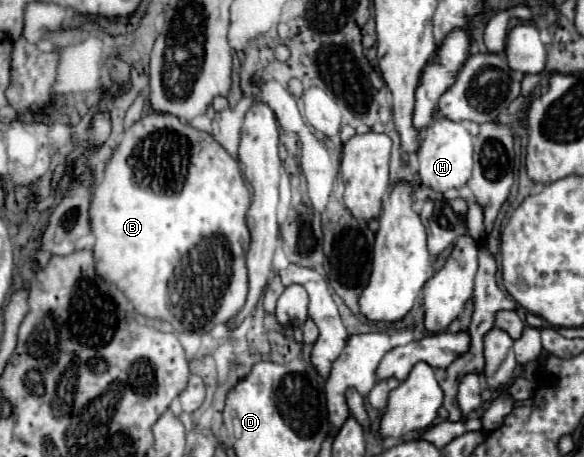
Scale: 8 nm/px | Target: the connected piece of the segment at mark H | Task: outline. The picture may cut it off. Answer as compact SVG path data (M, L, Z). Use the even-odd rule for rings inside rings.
M439 117L423 131L423 139L417 149L417 159L419 159L419 177L423 185L439 193L445 193L449 189L461 189L471 179L473 171L473 139L461 123Z

